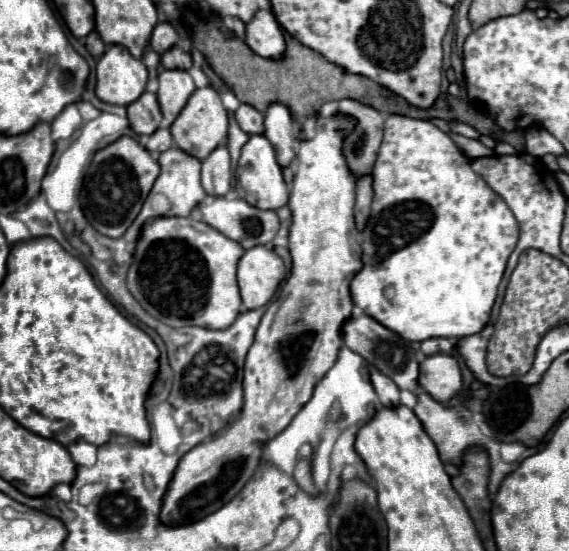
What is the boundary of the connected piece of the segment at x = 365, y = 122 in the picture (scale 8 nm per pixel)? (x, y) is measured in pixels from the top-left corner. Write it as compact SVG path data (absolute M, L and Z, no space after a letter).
M350 98L338 102L338 112L350 114L358 120L358 126L344 142L344 156L346 156L348 168L356 176L368 174L374 166L378 146L382 144L382 126L386 118L376 108L360 104Z

